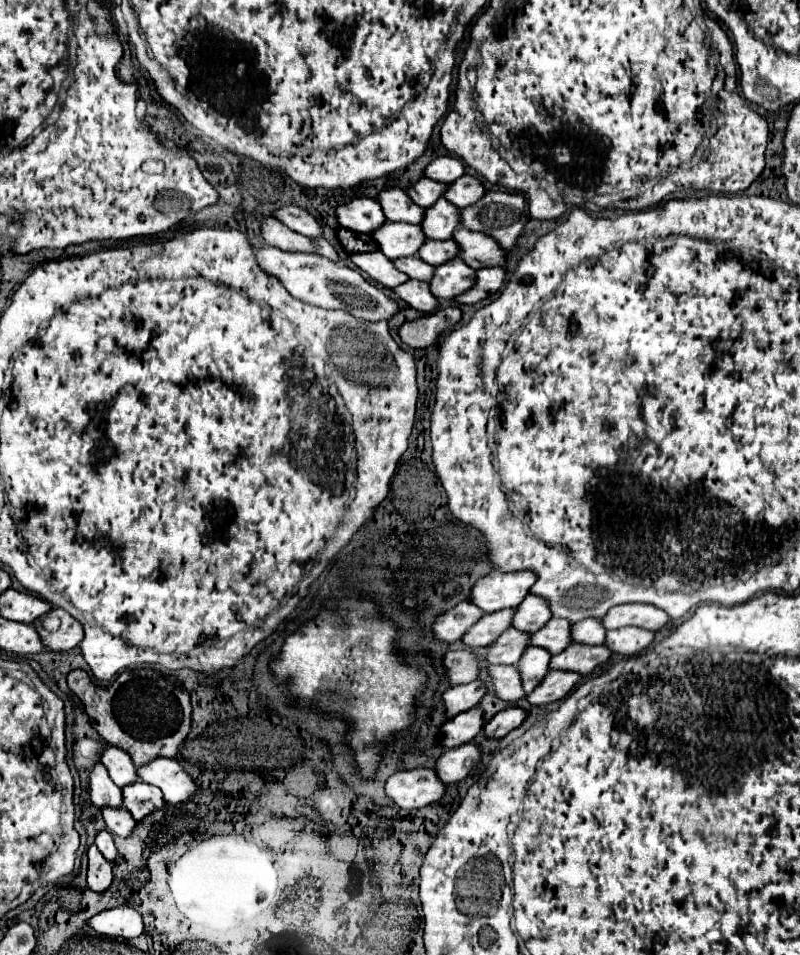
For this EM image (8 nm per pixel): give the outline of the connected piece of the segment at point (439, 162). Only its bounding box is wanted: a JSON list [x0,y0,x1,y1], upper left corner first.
[425,156,465,182]

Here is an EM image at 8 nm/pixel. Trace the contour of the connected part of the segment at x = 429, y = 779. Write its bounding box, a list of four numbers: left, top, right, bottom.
[385,768,447,810]

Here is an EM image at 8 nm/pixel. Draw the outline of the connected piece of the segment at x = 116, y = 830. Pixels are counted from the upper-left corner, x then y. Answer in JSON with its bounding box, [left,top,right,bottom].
[101,808,137,838]

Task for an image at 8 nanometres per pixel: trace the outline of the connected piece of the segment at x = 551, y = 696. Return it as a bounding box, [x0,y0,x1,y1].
[527,670,581,706]

